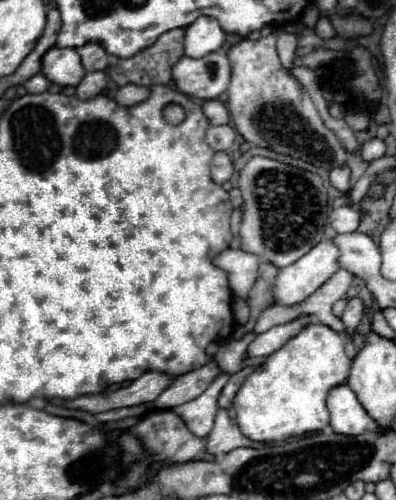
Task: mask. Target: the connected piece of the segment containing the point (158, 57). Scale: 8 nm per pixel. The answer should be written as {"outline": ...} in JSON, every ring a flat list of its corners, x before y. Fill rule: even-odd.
{"outline":[[175,28,161,34,153,46,137,52,131,58,119,58,117,64,111,66,109,76,119,86,169,84,173,62,177,62,177,58,183,56,183,38,183,28]]}

